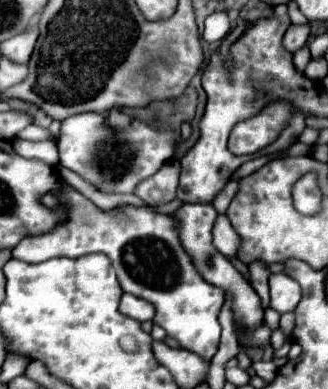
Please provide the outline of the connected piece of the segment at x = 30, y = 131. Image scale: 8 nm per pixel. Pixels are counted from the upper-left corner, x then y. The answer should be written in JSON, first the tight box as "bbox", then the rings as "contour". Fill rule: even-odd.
{"bbox":[16,125,54,141],"contour":[[[29,125],[19,132],[16,138],[29,141],[41,141],[43,139],[54,140],[48,129],[44,129],[36,125]]]}

